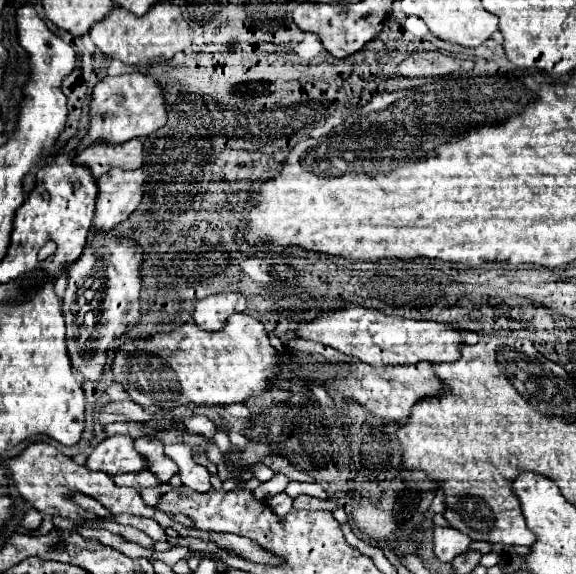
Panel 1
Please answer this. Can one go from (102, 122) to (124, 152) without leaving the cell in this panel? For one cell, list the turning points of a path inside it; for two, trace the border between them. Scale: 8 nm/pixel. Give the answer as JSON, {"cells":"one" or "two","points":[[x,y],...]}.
{"cells":"two","points":[[78,152],[81,152],[91,143],[100,140],[119,144],[131,139],[142,138]]}

